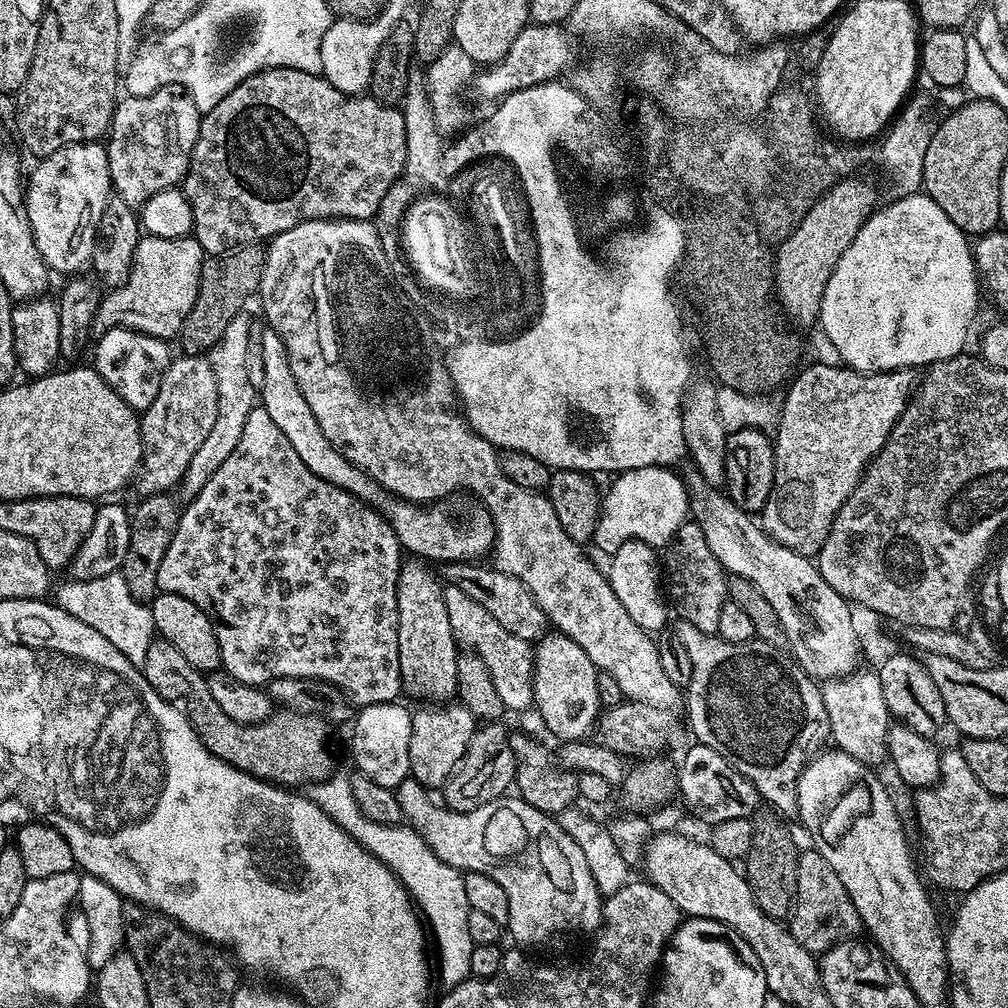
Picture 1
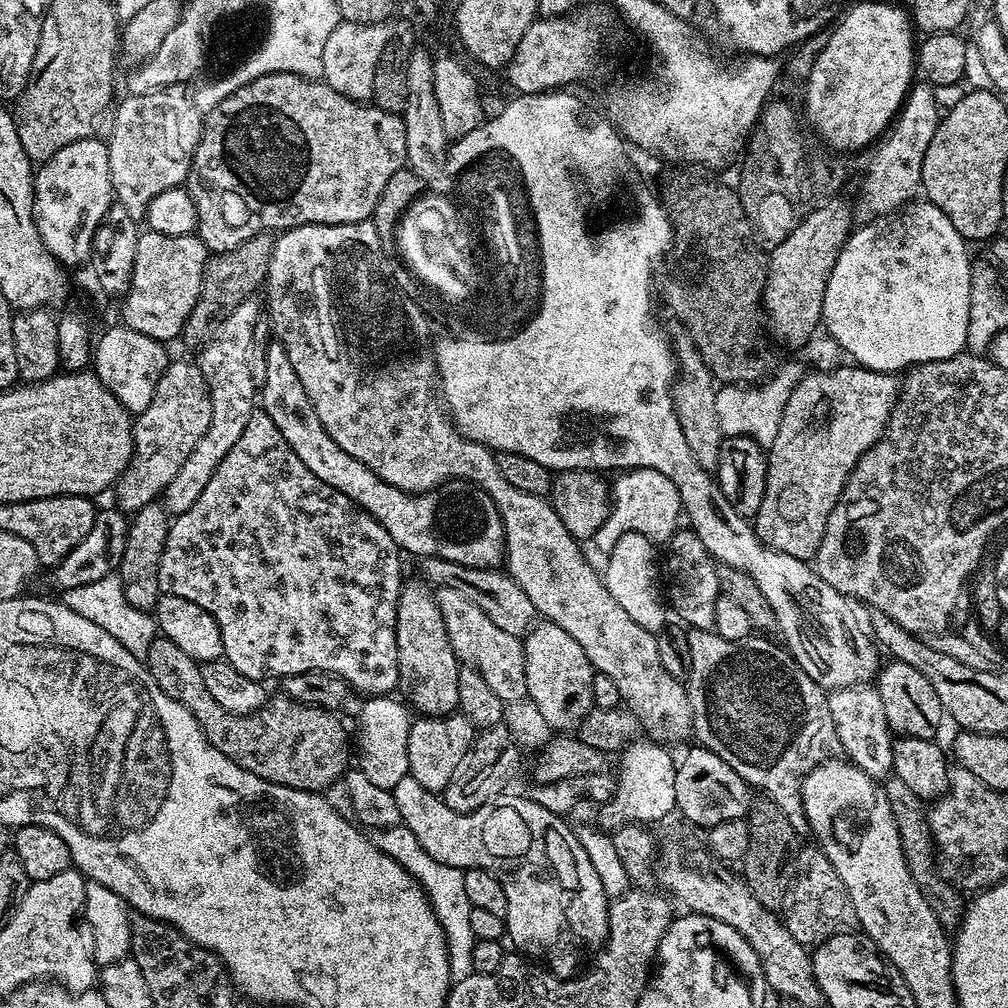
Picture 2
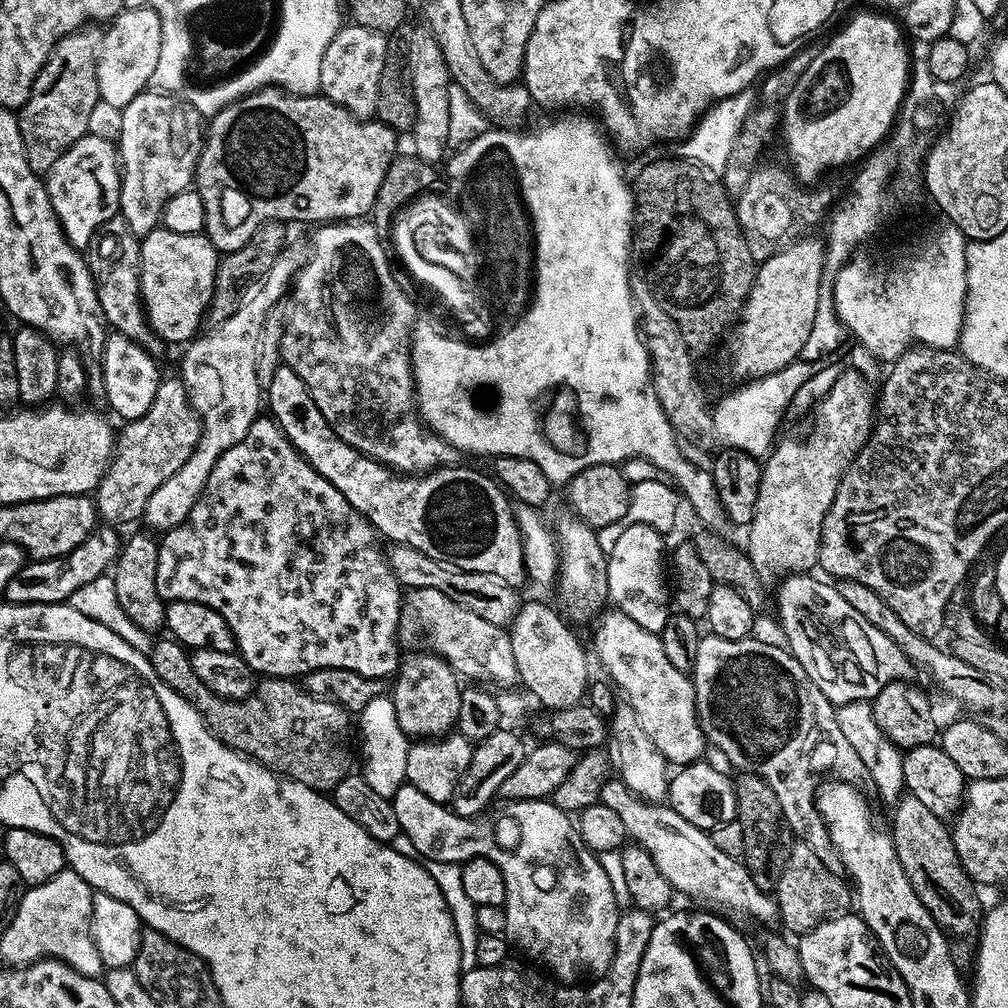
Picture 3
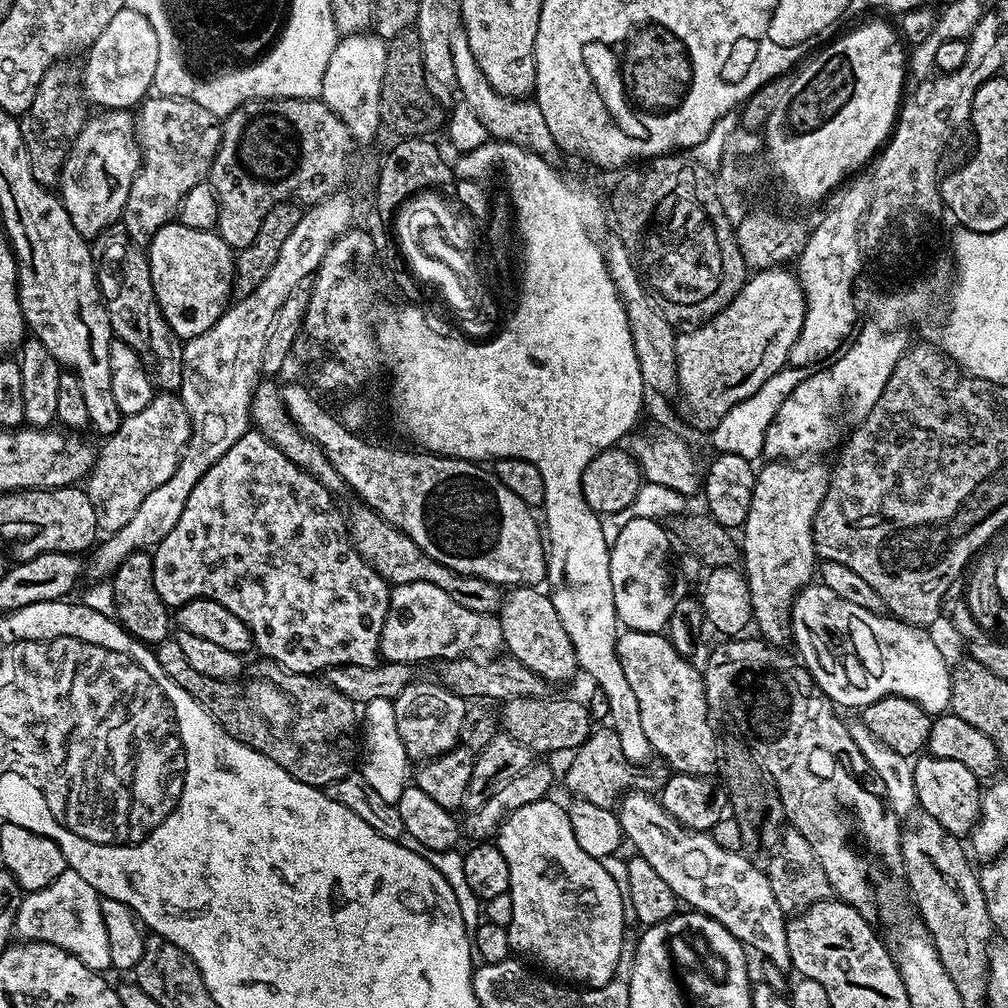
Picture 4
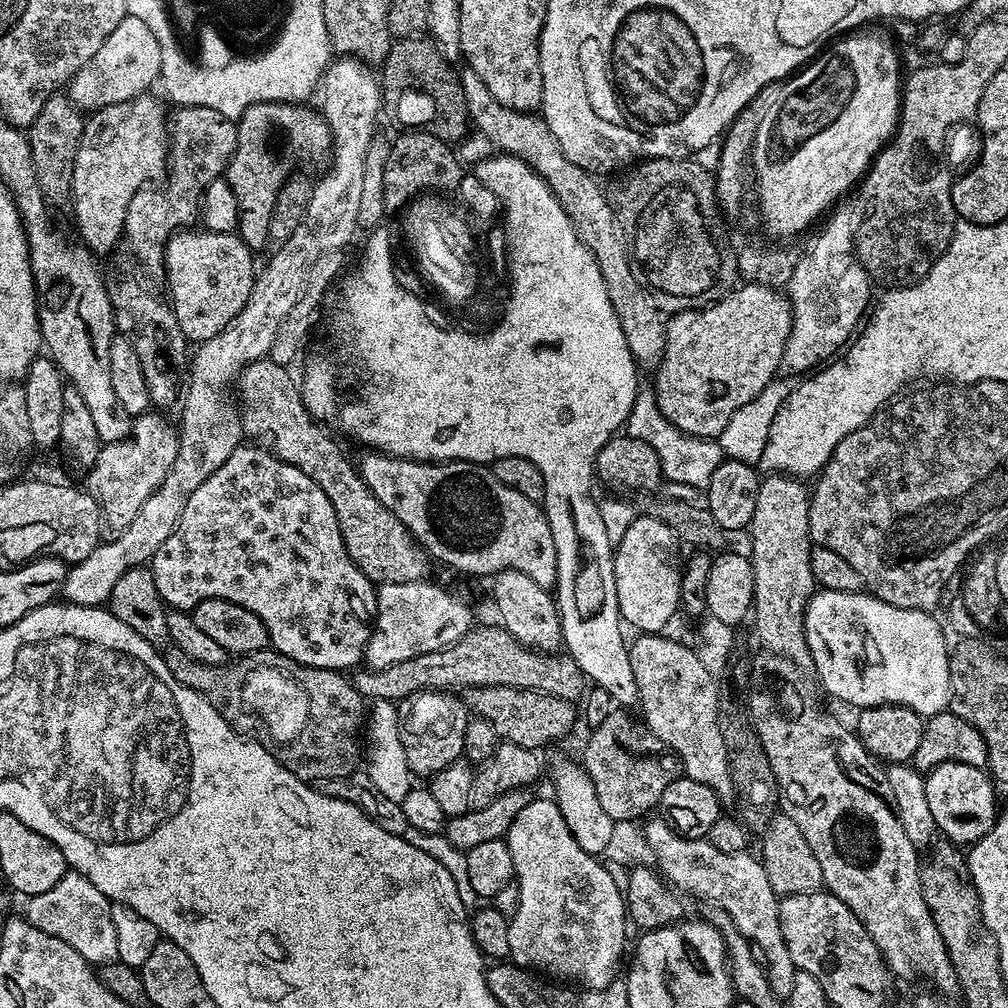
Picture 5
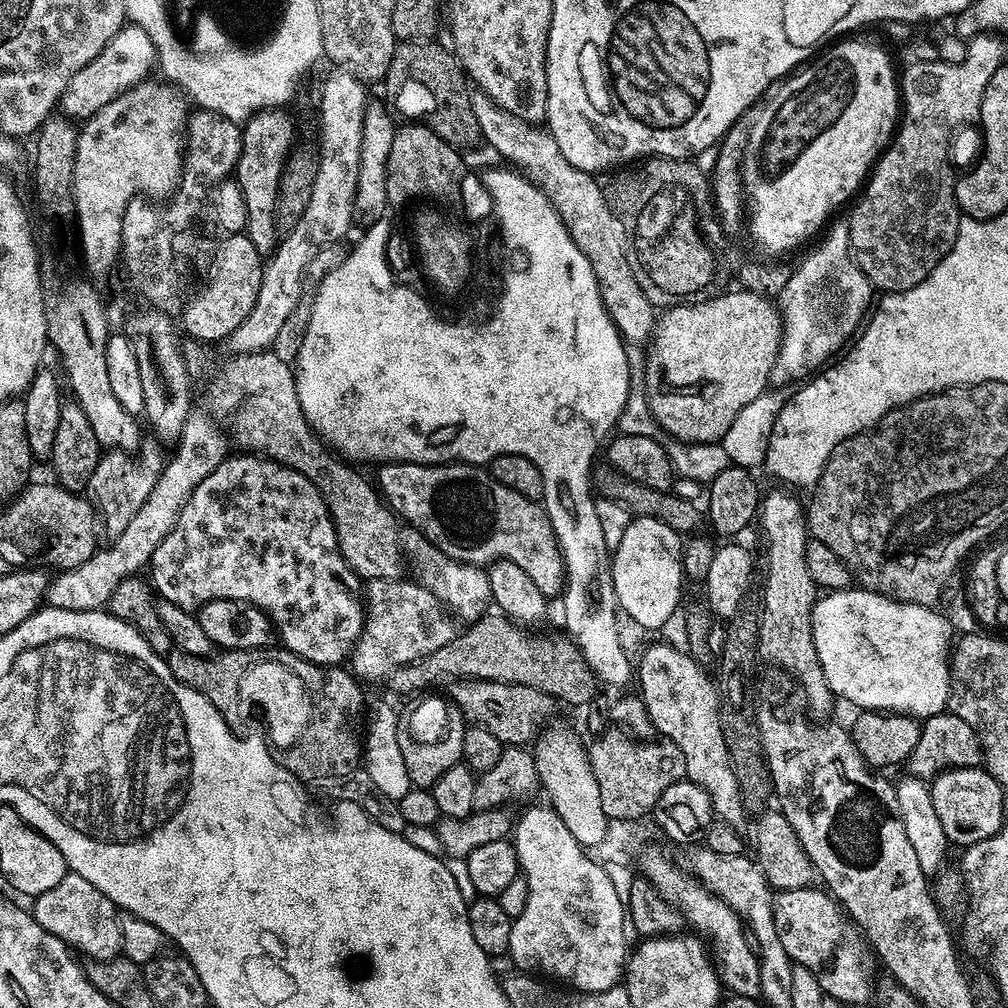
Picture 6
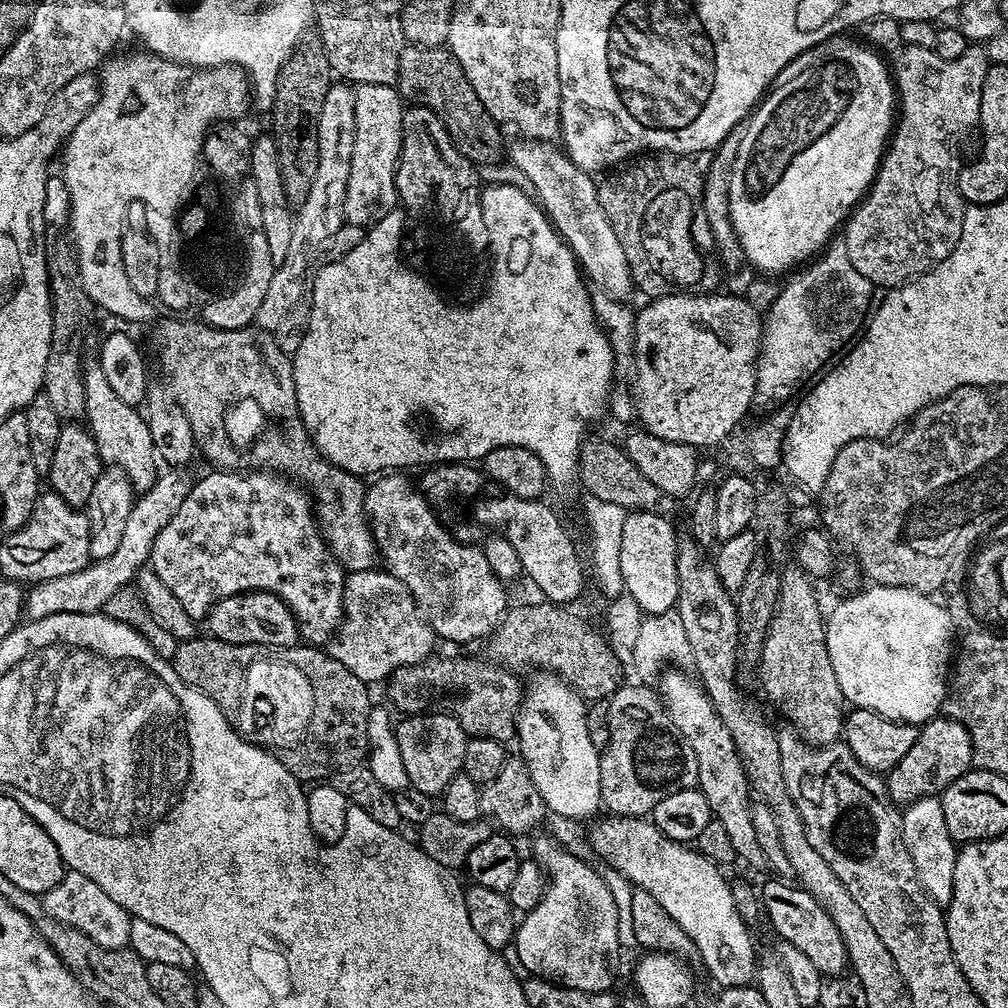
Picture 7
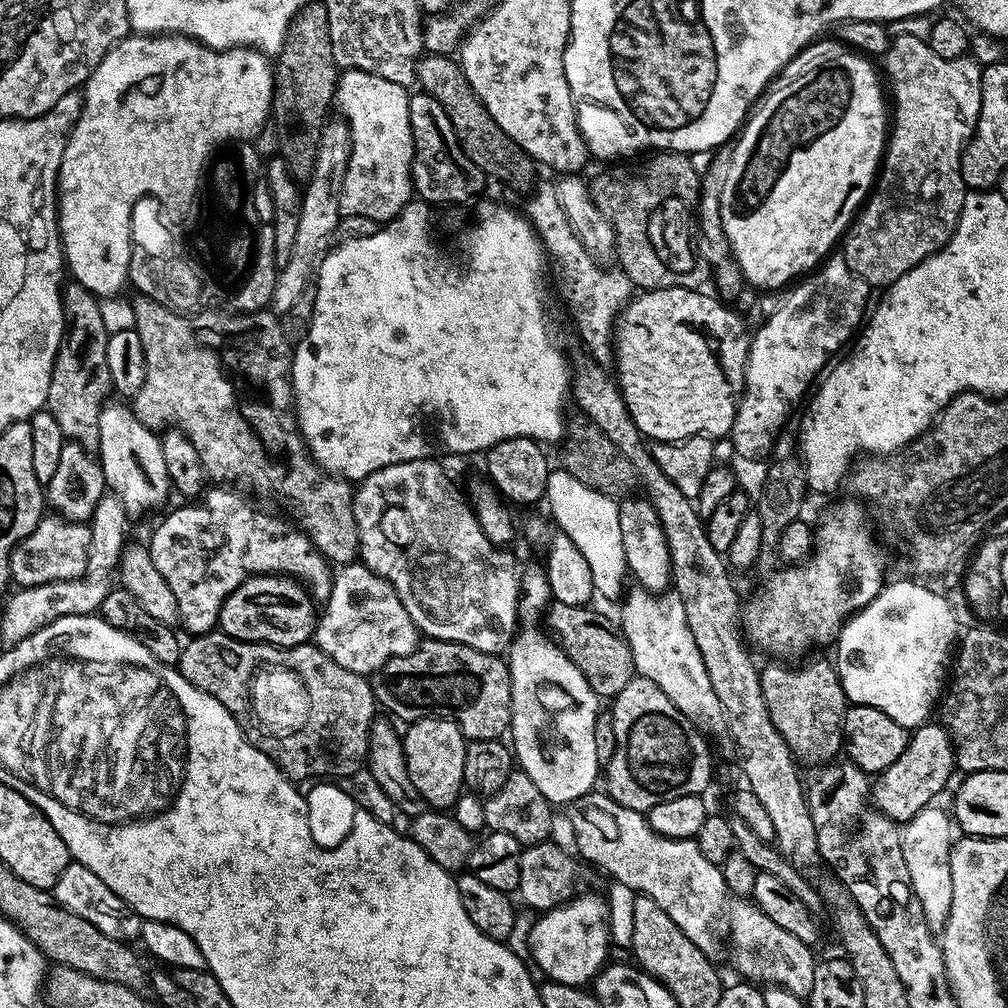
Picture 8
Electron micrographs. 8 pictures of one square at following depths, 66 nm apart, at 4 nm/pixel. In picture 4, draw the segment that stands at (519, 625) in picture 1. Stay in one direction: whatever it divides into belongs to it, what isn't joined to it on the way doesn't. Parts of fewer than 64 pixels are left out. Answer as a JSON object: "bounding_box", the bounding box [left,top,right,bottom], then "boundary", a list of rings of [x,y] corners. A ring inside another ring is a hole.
{"bounding_box":[348,504,502,615],"boundary":[[[363,504],[348,514],[348,535],[359,554],[389,585],[408,585],[410,582],[429,582],[449,594],[450,598],[475,613],[491,615],[499,611],[502,592],[499,585],[477,576],[460,575],[436,559],[423,553],[419,546],[404,533],[392,527],[379,514]]]}

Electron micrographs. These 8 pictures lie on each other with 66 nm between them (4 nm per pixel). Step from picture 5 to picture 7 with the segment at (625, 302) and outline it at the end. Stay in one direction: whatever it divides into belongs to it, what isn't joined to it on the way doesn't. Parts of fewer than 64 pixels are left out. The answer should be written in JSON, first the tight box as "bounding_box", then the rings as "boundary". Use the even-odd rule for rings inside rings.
{"bounding_box":[506,138,634,301],"boundary":[[[516,138],[512,145],[507,145],[506,156],[530,178],[540,207],[552,221],[552,227],[559,232],[560,239],[576,255],[581,273],[590,281],[591,287],[598,288],[596,290],[612,300],[627,301],[627,296],[634,292],[630,266],[625,264],[616,236],[612,234],[610,222],[603,212],[593,173],[574,166],[567,152],[555,143],[543,140]]]}

